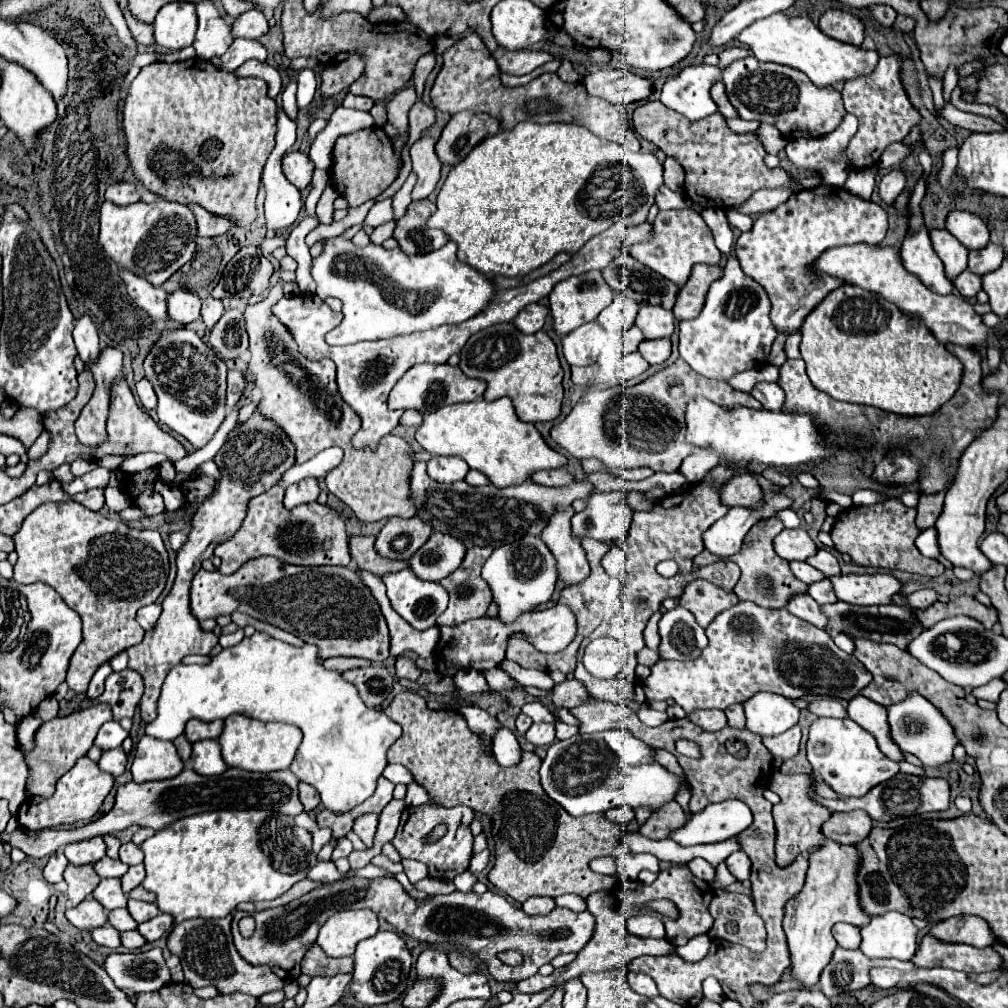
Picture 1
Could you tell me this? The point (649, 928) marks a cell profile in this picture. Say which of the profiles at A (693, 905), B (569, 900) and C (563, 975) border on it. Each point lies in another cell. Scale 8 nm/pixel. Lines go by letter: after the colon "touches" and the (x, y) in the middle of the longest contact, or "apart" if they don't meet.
A: touches (664, 931)
B: apart
C: touches (638, 935)

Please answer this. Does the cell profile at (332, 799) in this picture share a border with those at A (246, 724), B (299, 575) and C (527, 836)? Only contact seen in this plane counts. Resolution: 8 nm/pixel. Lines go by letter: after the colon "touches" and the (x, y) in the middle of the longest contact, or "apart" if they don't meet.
A: touches (273, 721)
B: touches (317, 649)
C: touches (397, 738)

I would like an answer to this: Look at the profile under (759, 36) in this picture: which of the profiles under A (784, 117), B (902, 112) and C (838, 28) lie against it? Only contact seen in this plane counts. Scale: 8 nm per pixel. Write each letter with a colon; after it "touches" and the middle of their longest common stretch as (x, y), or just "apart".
A: touches (792, 68)
B: touches (865, 76)
C: touches (836, 39)

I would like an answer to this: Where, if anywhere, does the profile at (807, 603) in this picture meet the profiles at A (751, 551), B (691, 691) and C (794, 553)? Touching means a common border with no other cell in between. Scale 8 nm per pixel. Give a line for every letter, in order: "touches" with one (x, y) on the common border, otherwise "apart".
A: touches (792, 595)
B: touches (803, 619)
C: apart

